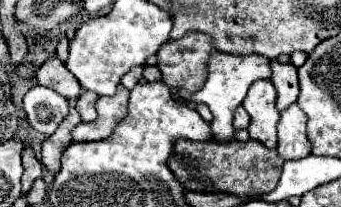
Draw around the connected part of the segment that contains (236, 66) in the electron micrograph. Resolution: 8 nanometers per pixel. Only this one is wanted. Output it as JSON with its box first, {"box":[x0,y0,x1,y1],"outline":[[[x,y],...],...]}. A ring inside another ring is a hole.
{"box":[191,51,271,141],"outline":[[[221,51],[211,53],[211,57],[207,61],[207,81],[197,93],[193,93],[191,101],[209,105],[209,109],[213,113],[211,131],[213,131],[213,137],[217,141],[233,141],[235,139],[235,129],[233,129],[235,109],[243,103],[243,99],[247,97],[249,87],[255,81],[271,77],[269,61],[271,59],[261,57],[257,53],[251,53],[251,55],[231,55],[231,53],[221,53]]]}

